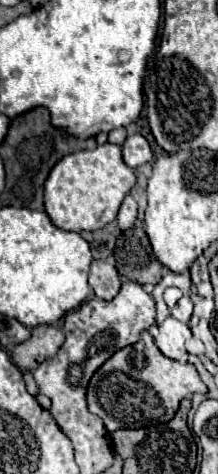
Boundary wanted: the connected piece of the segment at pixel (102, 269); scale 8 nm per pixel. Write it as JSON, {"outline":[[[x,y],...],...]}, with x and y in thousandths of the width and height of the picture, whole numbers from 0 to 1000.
{"outline":[[[431,549],[413,557],[413,603],[468,633],[514,633],[550,616],[550,578],[495,549]]]}

